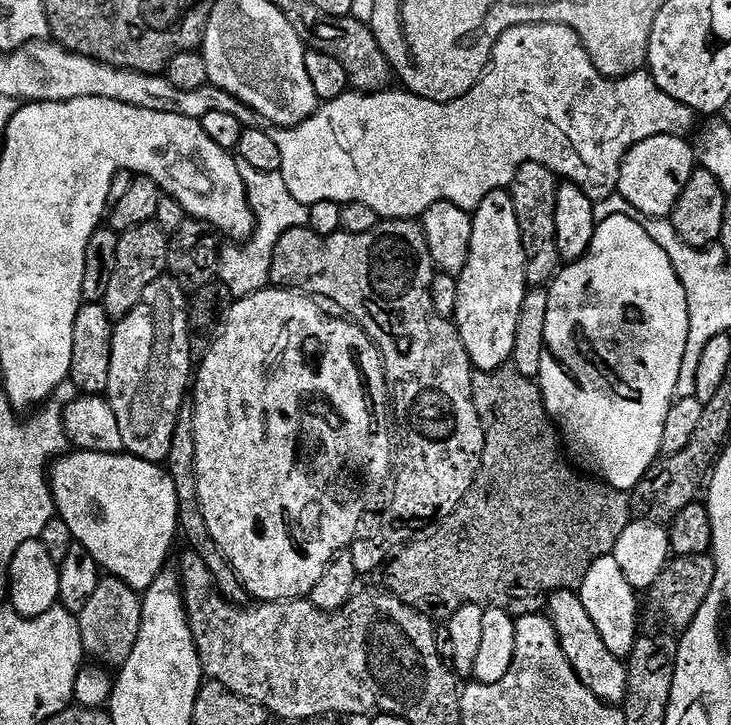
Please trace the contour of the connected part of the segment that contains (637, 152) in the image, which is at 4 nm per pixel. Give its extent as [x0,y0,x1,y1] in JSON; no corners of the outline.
[616,136,698,217]

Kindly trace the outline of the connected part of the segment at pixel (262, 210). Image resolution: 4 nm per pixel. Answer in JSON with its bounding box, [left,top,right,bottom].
[218,159,309,298]

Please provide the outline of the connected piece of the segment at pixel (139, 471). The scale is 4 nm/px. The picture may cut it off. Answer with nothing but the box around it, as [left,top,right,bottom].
[50,450,180,594]

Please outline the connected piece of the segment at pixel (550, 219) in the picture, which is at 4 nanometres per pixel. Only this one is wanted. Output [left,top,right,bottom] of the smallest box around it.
[510,162,562,288]

